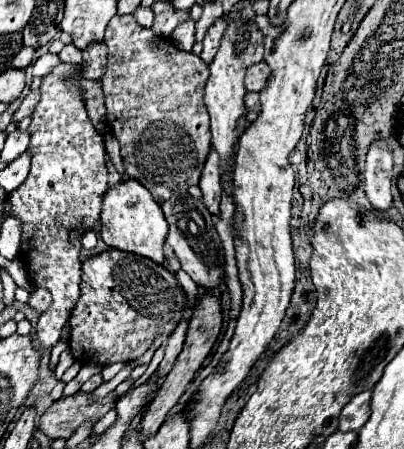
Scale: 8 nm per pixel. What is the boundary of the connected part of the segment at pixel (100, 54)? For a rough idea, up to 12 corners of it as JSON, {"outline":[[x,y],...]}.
{"outline":[[90,45],[84,53],[84,77],[102,81],[106,45]]}

